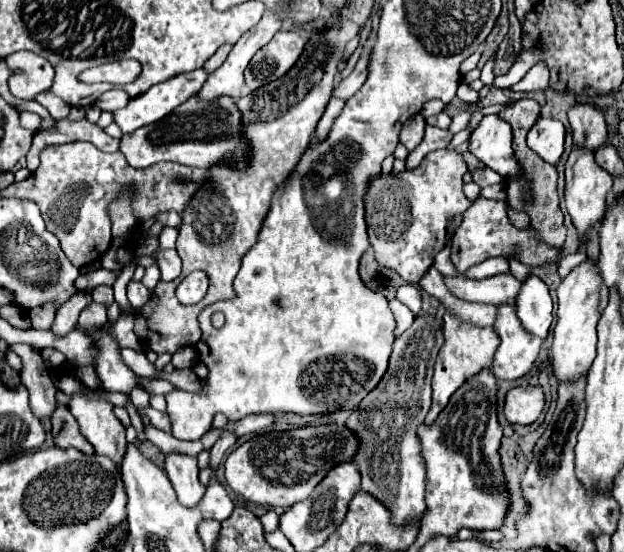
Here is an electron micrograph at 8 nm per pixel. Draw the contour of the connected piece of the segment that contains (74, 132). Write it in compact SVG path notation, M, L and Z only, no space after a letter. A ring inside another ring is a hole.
M64 117L64 119L56 121L54 127L34 133L32 147L26 155L28 171L34 173L38 169L38 155L46 145L72 143L72 141L90 141L104 153L116 153L120 149L120 139L106 135L106 131L102 127L98 127L96 123L90 123L86 117L78 119L78 121L70 121L68 117Z

